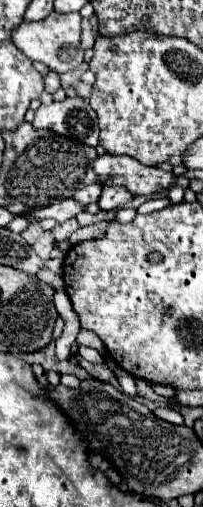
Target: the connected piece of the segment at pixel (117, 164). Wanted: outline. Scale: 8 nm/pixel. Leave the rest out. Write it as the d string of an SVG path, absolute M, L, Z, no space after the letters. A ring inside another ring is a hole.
M98 156L94 160L94 172L100 176L102 186L126 186L138 196L152 196L154 192L168 190L176 184L176 176L172 172L144 166L130 156Z

